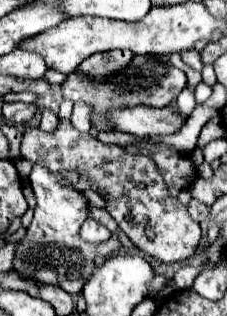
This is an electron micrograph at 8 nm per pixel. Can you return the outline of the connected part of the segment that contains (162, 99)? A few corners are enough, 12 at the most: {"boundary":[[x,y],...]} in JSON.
{"boundary":[[135,56],[109,82],[73,72],[63,96],[89,102],[97,130],[107,108],[171,106],[187,76],[169,56]]}

